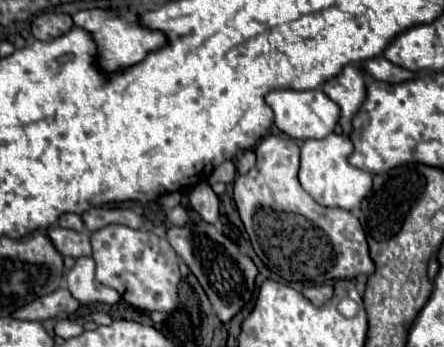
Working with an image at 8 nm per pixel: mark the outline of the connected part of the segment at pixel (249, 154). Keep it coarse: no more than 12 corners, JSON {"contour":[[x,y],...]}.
{"contour":[[245,151],[237,159],[237,173],[245,175],[255,165],[255,153]]}

